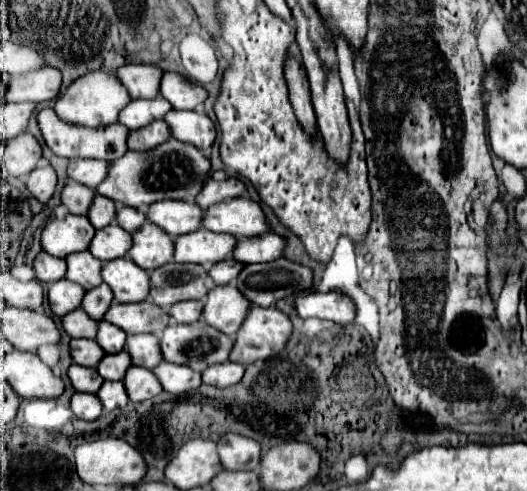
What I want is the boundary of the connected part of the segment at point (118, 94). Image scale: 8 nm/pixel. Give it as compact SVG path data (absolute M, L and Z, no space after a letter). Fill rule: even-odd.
M96 71L96 73L86 73L84 77L78 77L76 81L72 81L72 85L68 85L68 89L62 95L58 95L52 109L68 125L106 127L118 121L118 113L120 109L124 109L128 101L130 101L128 91L120 85L120 81L116 81L114 73Z

